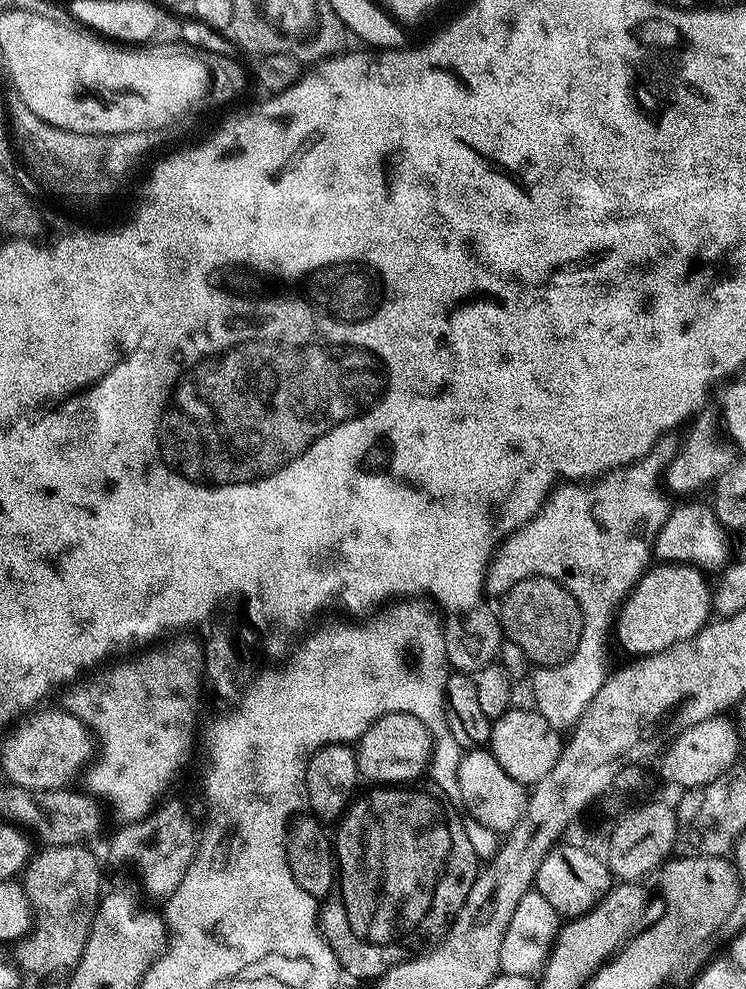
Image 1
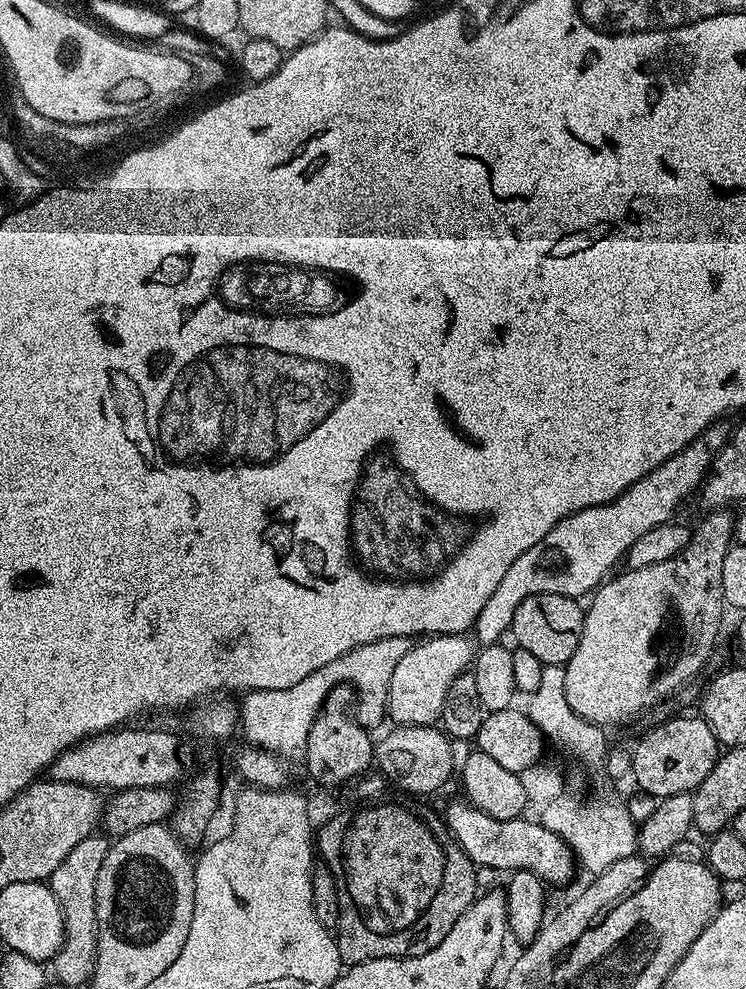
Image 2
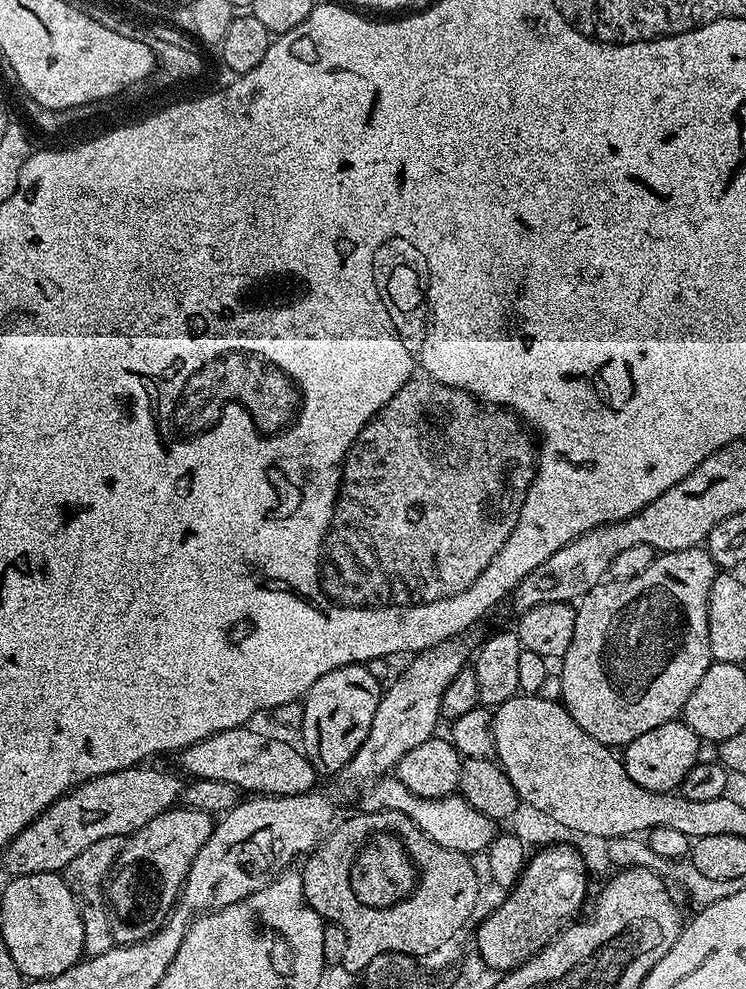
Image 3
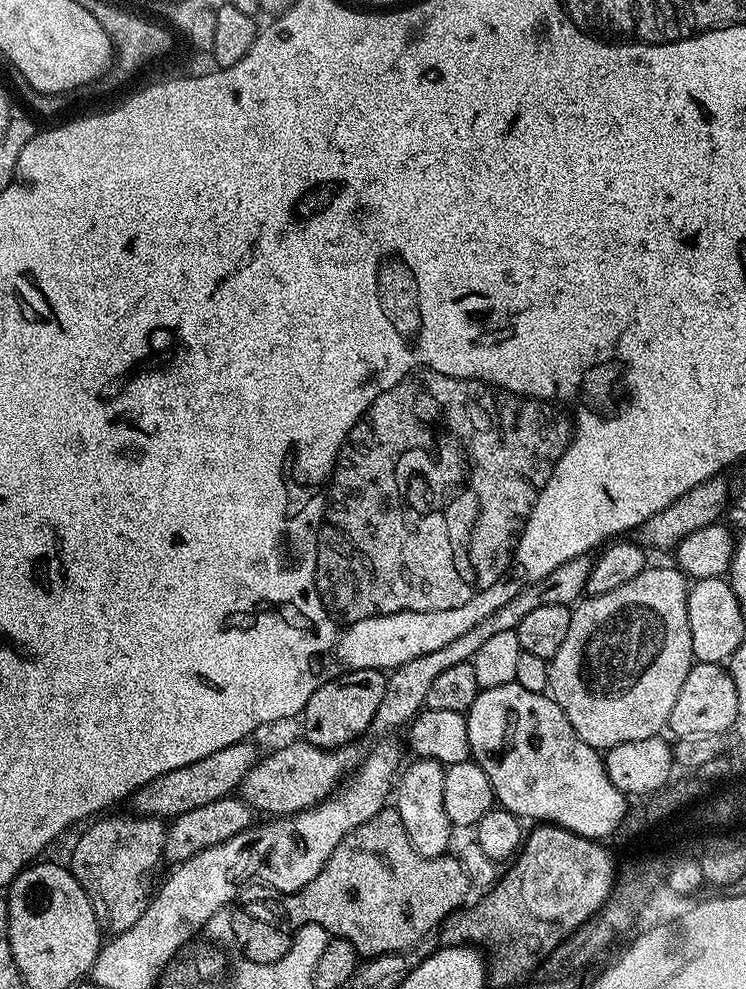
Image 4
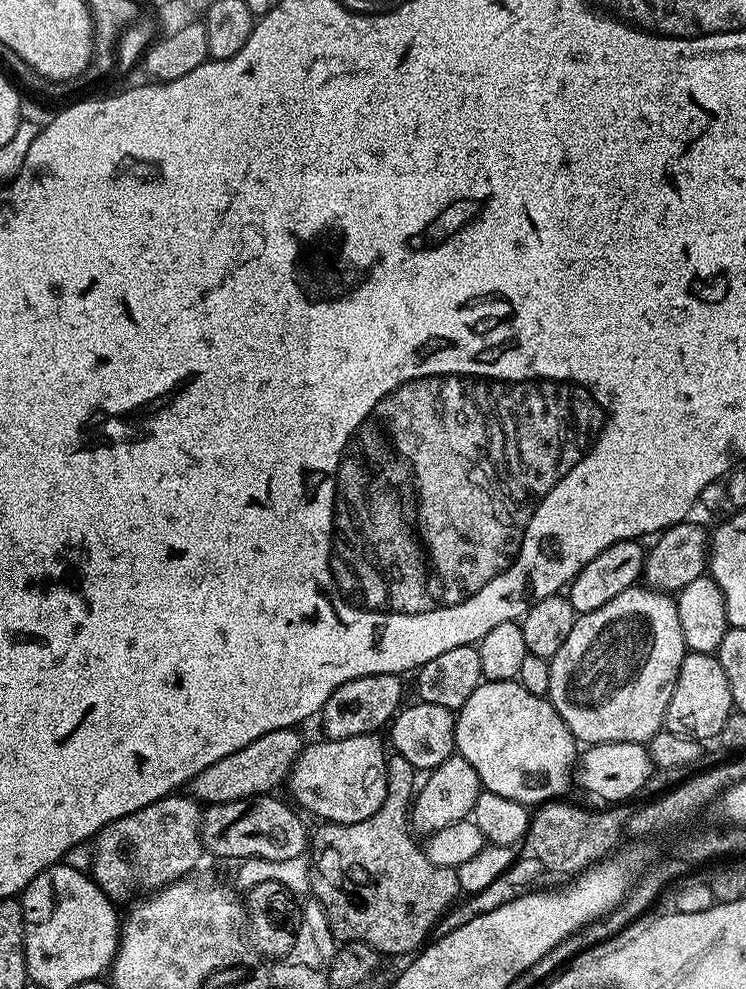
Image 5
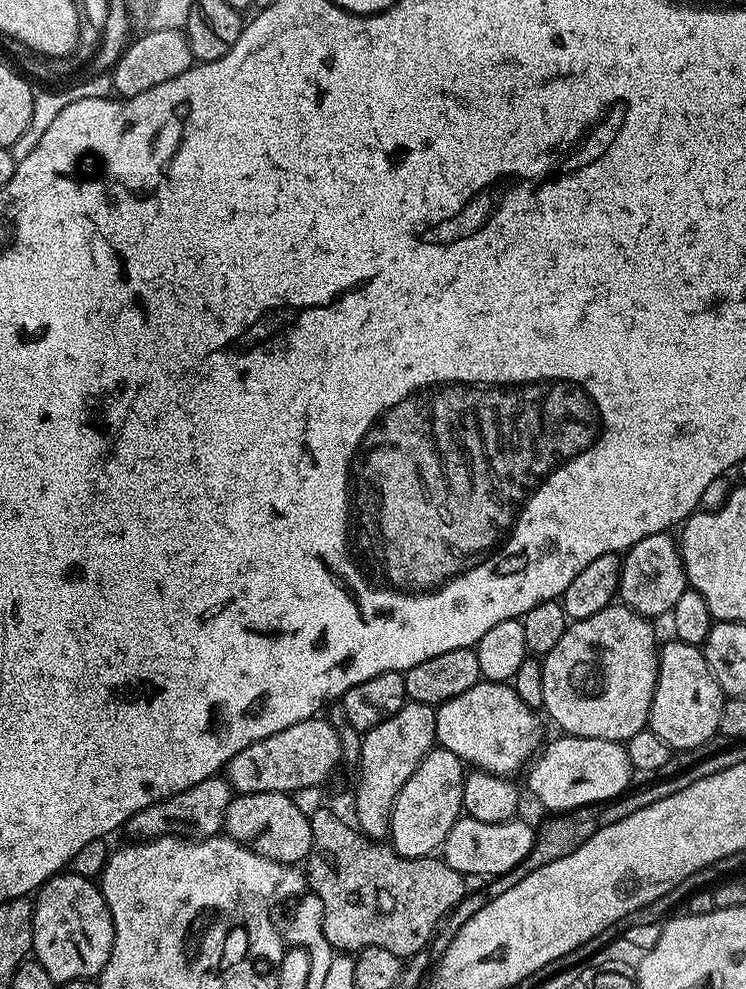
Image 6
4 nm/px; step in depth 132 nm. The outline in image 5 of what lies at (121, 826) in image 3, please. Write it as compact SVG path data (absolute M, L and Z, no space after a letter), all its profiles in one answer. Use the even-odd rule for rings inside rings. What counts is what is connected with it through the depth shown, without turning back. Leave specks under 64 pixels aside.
M279 728L270 734L262 734L250 746L242 746L242 750L234 750L234 754L226 754L226 758L218 758L214 766L206 766L202 774L194 781L195 799L209 804L225 804L235 800L251 800L253 796L271 793L285 783L292 772L294 762L302 747L299 731L296 728Z

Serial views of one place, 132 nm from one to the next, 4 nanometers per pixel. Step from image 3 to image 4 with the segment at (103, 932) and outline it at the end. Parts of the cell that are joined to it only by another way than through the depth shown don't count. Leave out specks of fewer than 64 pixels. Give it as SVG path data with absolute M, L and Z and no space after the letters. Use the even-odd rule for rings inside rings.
M109 815L89 823L89 828L81 834L80 841L72 848L70 871L76 875L76 881L92 899L101 925L108 927L109 924L113 933L125 932L130 926L134 926L134 922L138 922L138 918L142 918L154 895L152 875L160 860L165 859L164 847L168 841L168 830L163 819L131 815Z

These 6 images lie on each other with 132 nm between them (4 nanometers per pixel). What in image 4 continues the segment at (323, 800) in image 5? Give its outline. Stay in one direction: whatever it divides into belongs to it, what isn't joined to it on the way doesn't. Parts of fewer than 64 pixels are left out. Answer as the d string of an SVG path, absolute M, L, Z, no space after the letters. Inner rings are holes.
M579 556L554 570L537 582L527 585L506 606L500 606L494 610L494 614L488 614L482 622L478 622L466 634L454 638L454 642L446 642L442 650L430 650L430 654L422 654L402 666L391 669L386 676L386 694L382 694L382 702L378 702L376 717L372 719L371 731L377 732L380 738L384 738L387 732L396 732L412 723L420 715L426 705L426 694L430 686L442 670L450 666L458 666L471 661L474 654L478 654L479 648L494 634L506 634L515 632L518 622L530 614L530 610L538 610L538 606L550 606L551 604L575 605L585 595L588 587L588 579L592 570L593 561L588 556ZM297 738L293 744L284 744L257 761L246 778L242 778L239 799L245 800L257 813L265 812L263 815L268 818L296 816L315 804L321 804L340 787L345 777L355 773L366 755L360 746L353 742L341 748L319 748L309 740Z

